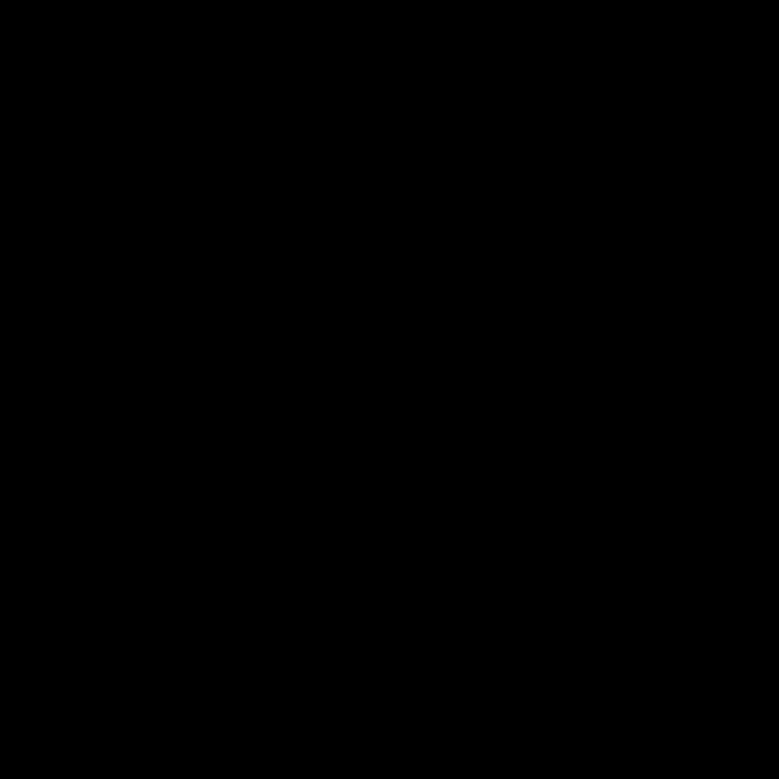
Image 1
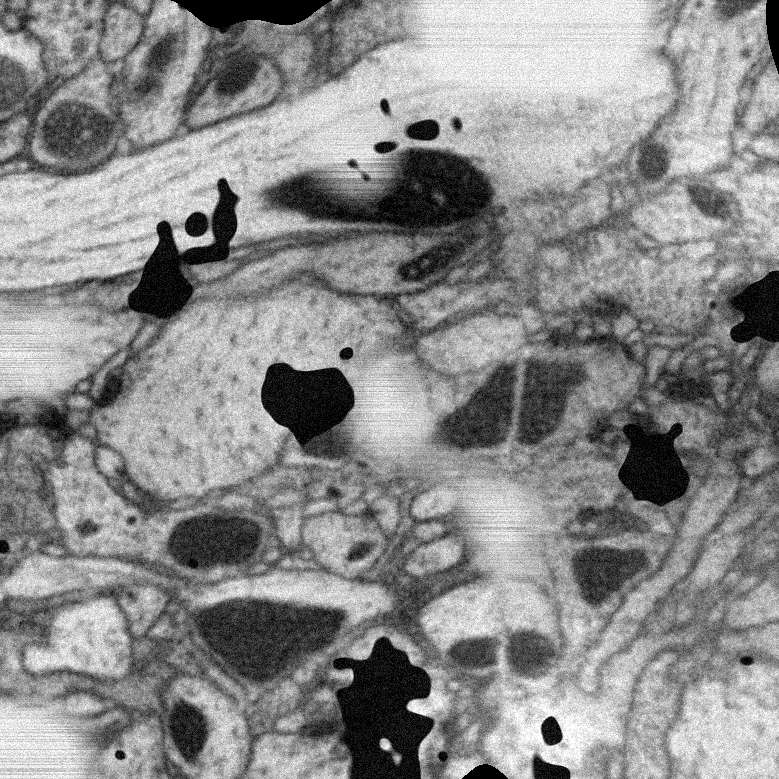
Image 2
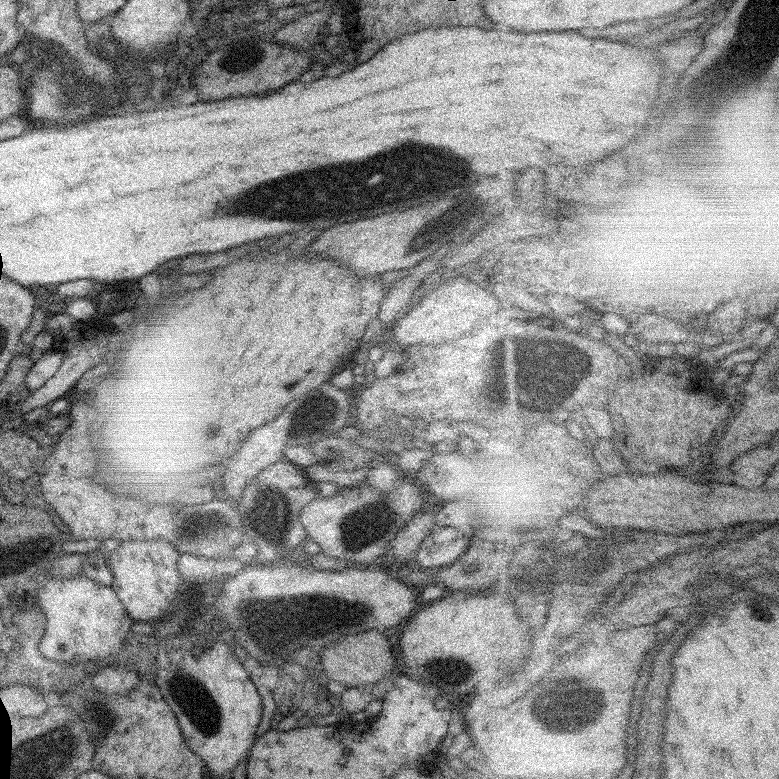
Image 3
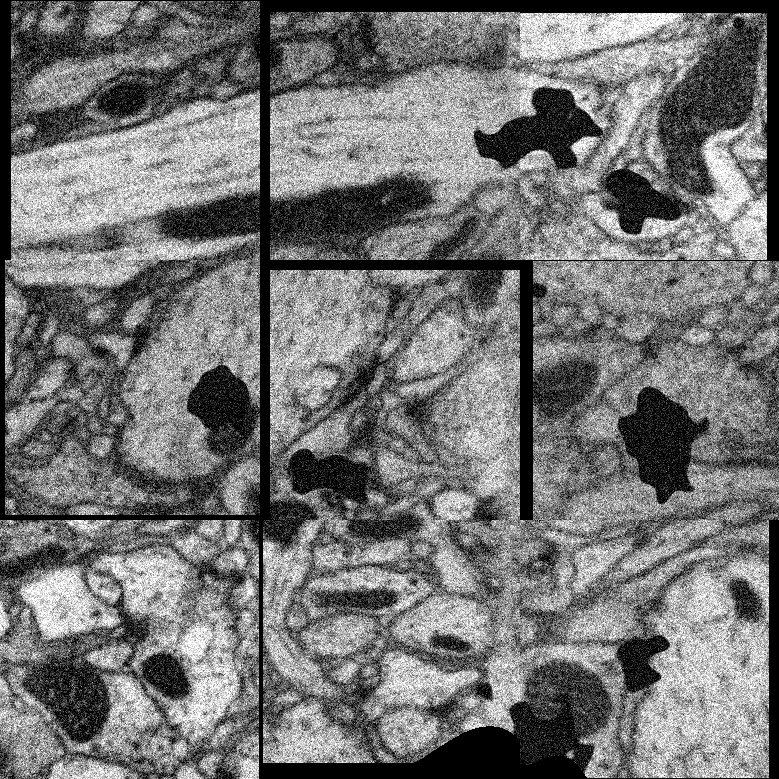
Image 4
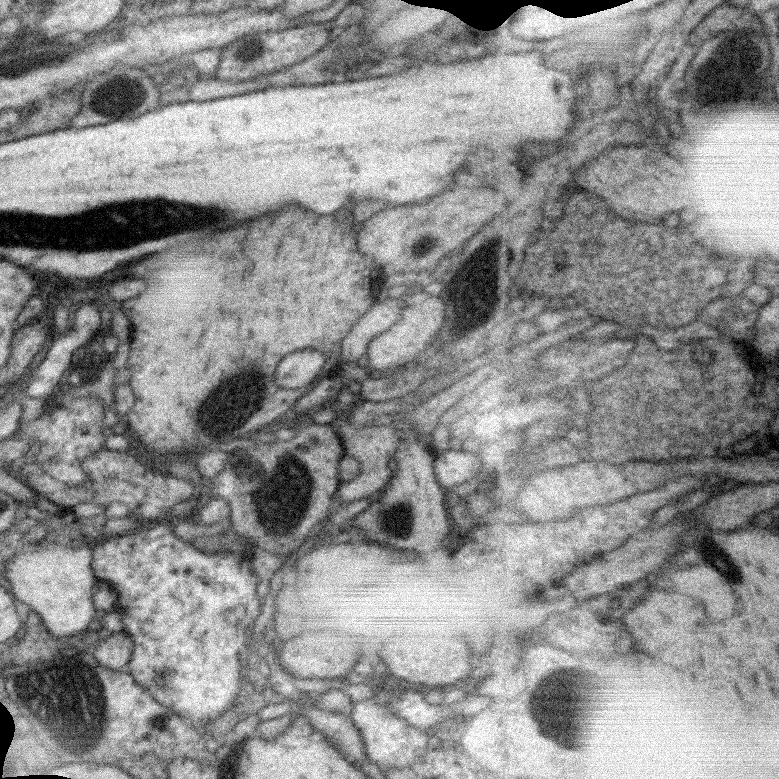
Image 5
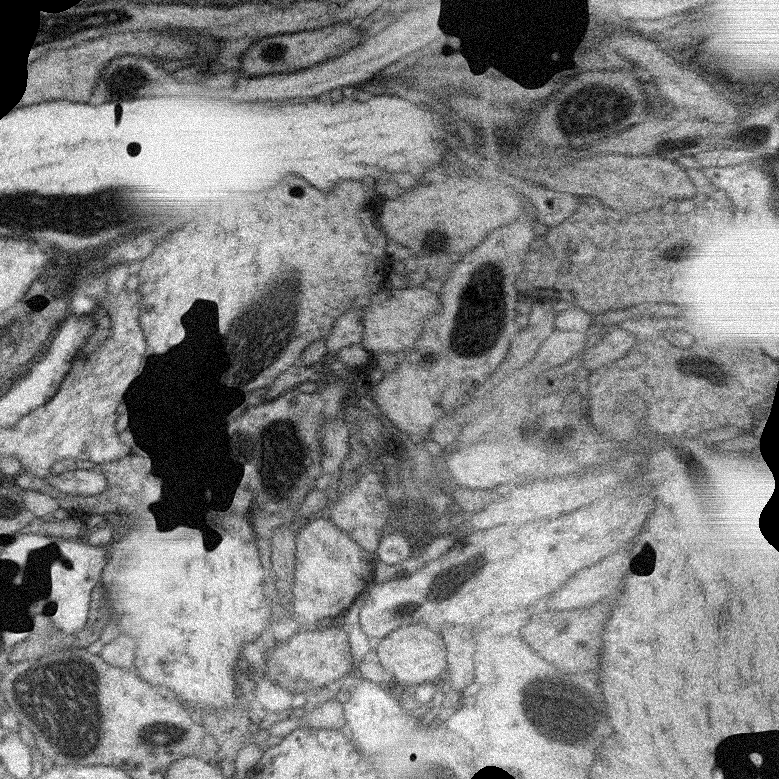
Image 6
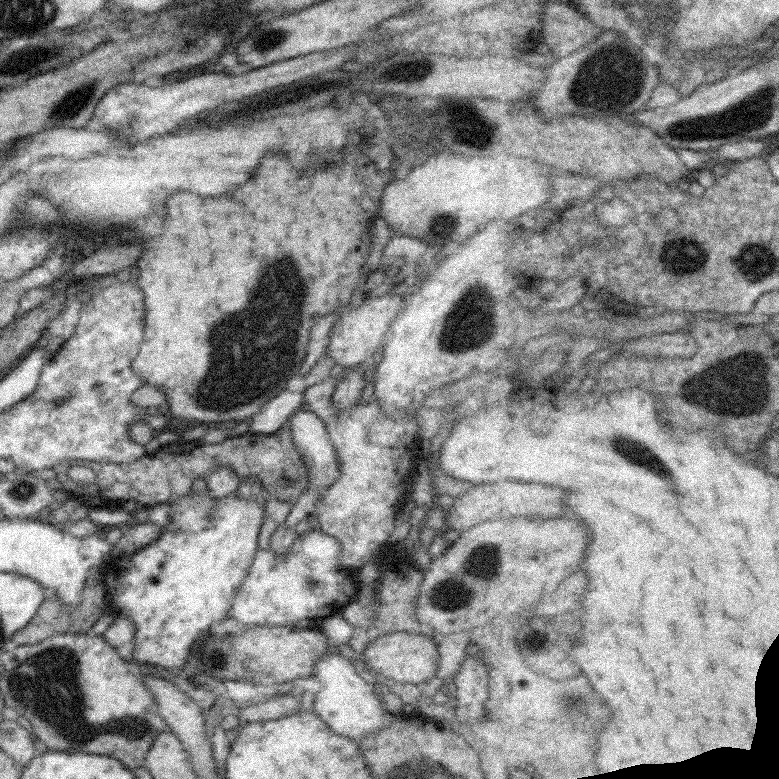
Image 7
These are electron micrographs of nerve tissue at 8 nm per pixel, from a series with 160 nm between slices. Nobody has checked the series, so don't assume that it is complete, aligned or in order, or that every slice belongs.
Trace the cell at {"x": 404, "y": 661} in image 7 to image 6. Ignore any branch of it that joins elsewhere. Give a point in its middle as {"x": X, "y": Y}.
{"x": 414, "y": 653}

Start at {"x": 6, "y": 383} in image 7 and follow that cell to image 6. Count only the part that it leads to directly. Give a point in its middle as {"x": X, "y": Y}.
{"x": 44, "y": 380}

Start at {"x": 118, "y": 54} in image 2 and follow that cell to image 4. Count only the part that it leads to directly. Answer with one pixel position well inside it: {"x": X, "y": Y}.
{"x": 111, "y": 5}

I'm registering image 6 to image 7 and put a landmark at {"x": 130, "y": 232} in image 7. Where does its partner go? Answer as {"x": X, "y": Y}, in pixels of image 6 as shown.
{"x": 137, "y": 215}

